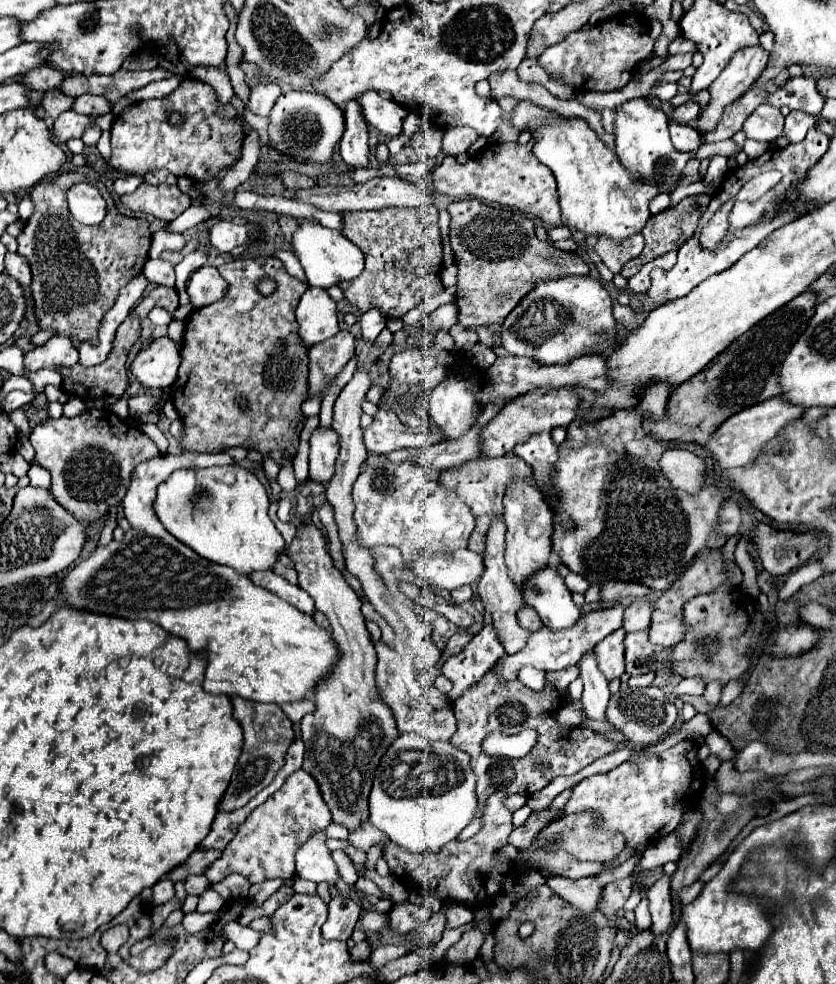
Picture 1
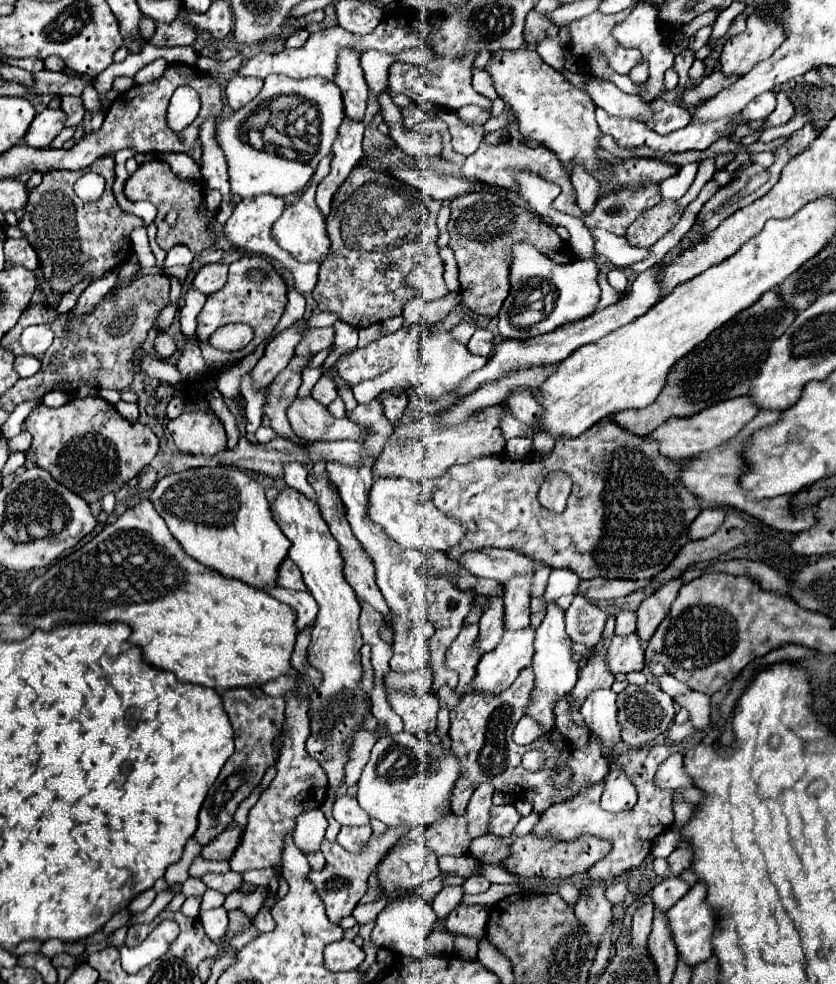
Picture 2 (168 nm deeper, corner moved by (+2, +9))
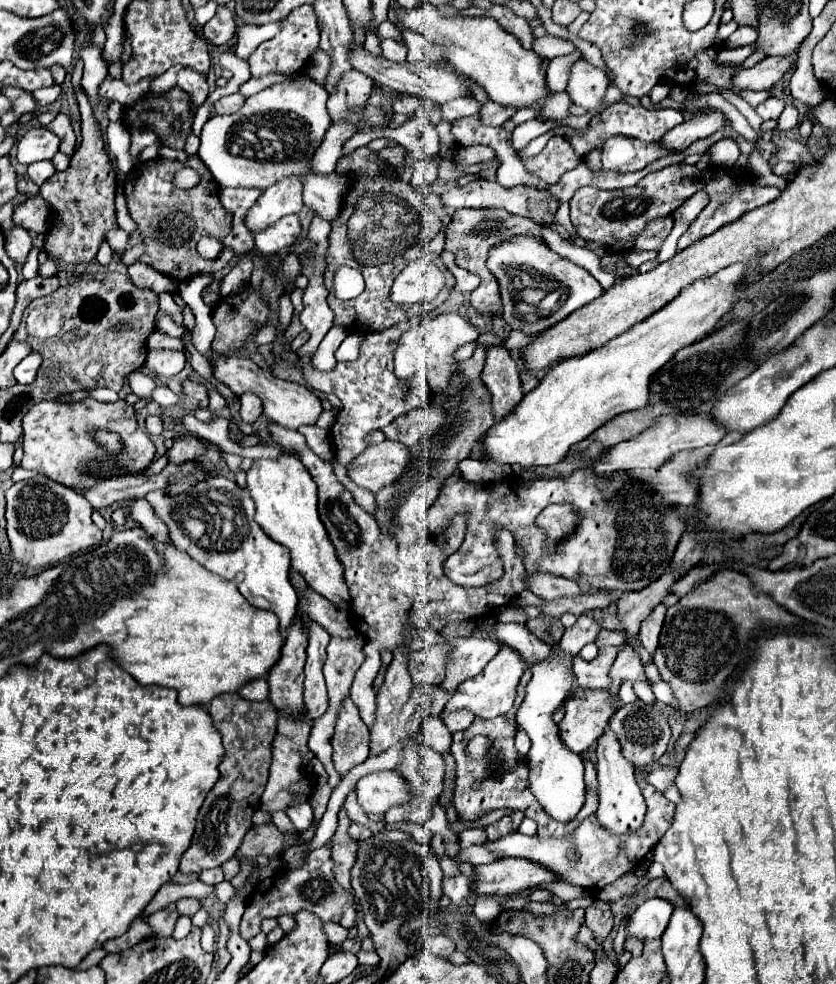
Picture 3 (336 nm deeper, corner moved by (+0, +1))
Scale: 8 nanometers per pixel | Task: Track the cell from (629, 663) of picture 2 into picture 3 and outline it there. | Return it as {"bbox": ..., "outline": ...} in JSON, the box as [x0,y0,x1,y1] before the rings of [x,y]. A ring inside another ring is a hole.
{"bbox":[573,646,617,688],"outline":[[[607,646],[599,648],[599,654],[595,660],[587,662],[581,656],[573,658],[573,674],[577,678],[577,684],[583,688],[607,688],[611,678],[609,678],[609,668],[617,656],[617,648]]]}

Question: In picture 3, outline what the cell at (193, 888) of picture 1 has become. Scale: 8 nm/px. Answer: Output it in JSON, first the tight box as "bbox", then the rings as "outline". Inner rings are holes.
{"bbox":[177,898,201,916],"outline":[[[181,898],[181,900],[177,902],[177,912],[179,912],[181,916],[193,916],[199,908],[201,908],[201,904],[199,904],[197,898]]]}

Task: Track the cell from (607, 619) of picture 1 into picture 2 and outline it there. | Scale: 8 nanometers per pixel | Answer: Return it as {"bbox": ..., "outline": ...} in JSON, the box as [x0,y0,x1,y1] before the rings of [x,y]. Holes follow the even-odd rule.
{"bbox":[471,626,535,696],"outline":[[[533,626],[523,630],[505,630],[499,646],[481,656],[481,662],[477,664],[477,676],[471,688],[481,690],[487,696],[507,690],[515,682],[517,674],[525,666],[531,666],[535,652],[533,640]]]}

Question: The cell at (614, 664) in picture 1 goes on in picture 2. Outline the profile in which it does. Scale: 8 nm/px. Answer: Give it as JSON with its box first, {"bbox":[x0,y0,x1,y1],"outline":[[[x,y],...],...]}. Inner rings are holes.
{"bbox":[571,616,615,702],"outline":[[[609,616],[605,630],[603,630],[601,646],[595,650],[585,667],[579,672],[579,680],[577,680],[575,688],[571,690],[571,694],[577,702],[583,702],[585,696],[597,688],[611,688],[615,678],[613,678],[613,672],[609,672],[605,655],[609,648],[609,640],[613,638],[613,632],[615,632],[615,616]]]}

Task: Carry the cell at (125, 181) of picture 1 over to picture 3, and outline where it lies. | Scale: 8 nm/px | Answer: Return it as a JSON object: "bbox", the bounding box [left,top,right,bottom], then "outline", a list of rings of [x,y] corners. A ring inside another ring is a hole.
{"bbox":[105,122,133,174],"outline":[[[109,122],[105,136],[108,152],[111,152],[111,154],[117,158],[121,172],[127,174],[127,172],[133,168],[133,162],[131,162],[131,158],[127,156],[127,148],[129,148],[129,132],[123,128],[121,122]]]}

